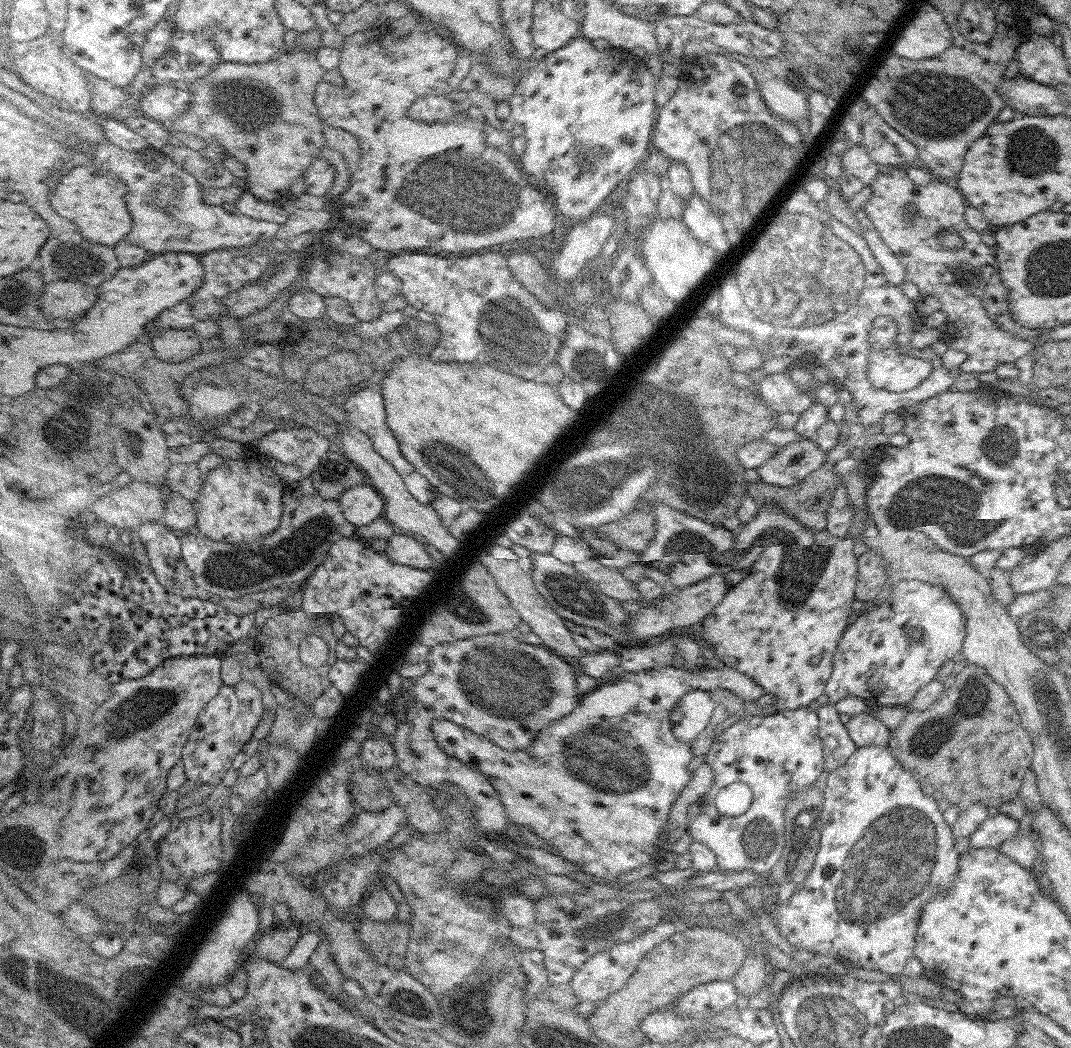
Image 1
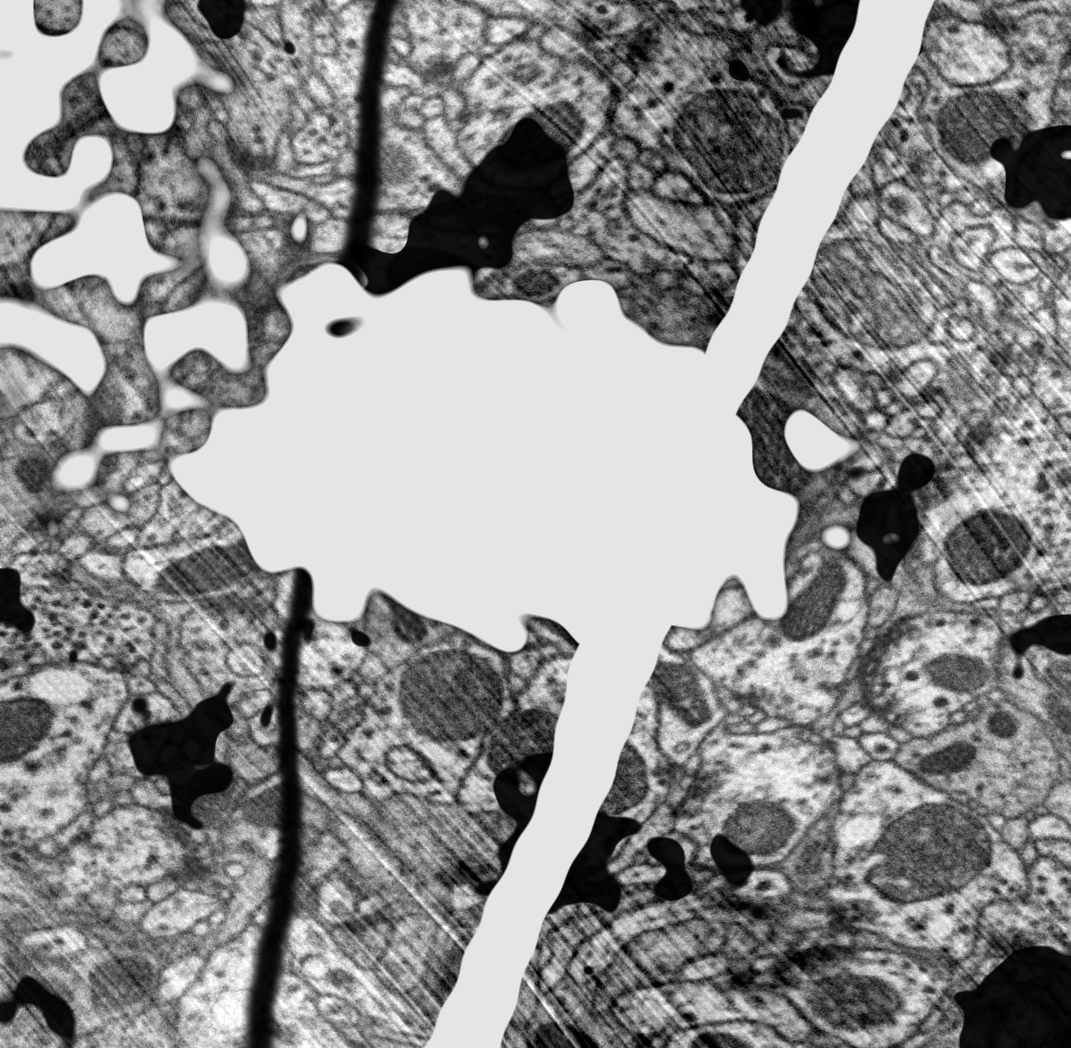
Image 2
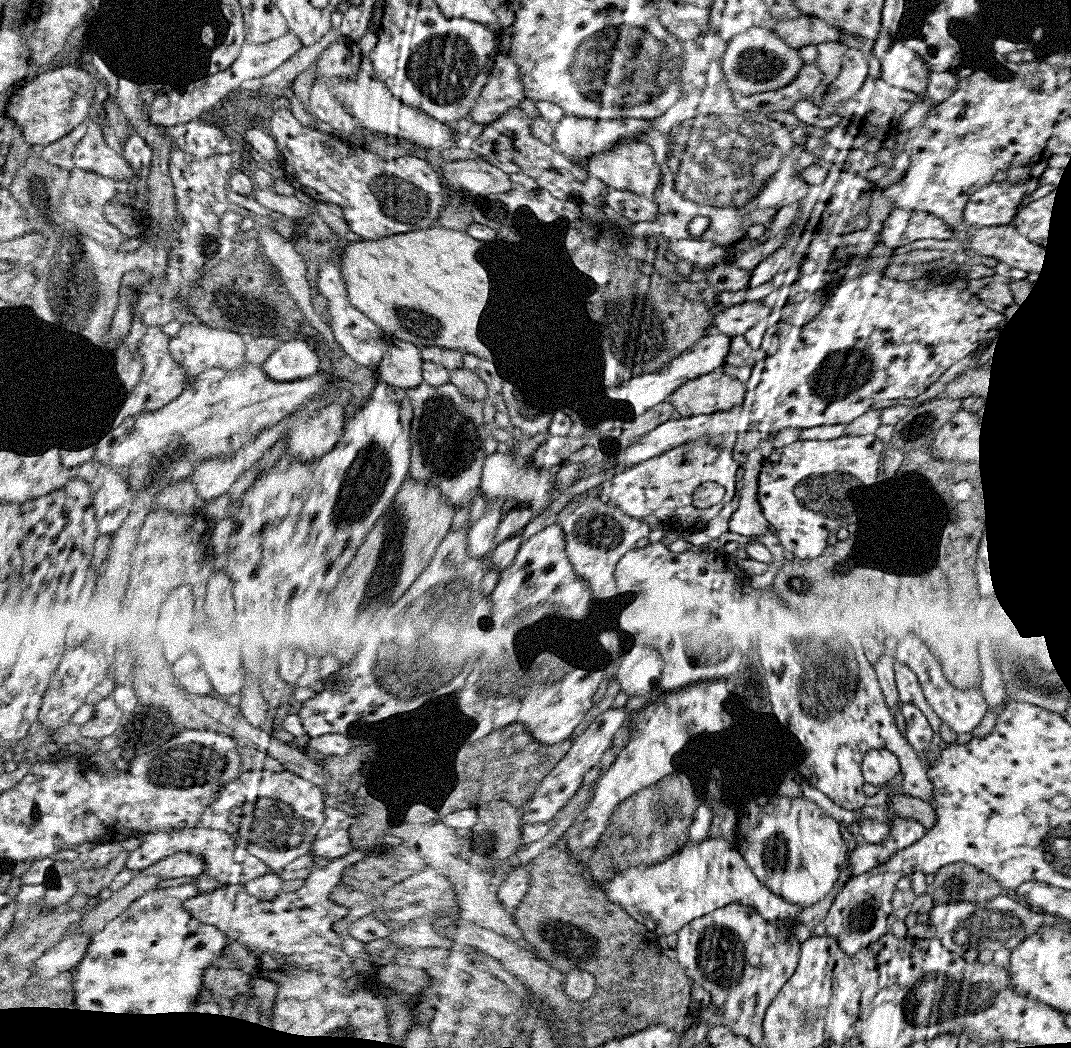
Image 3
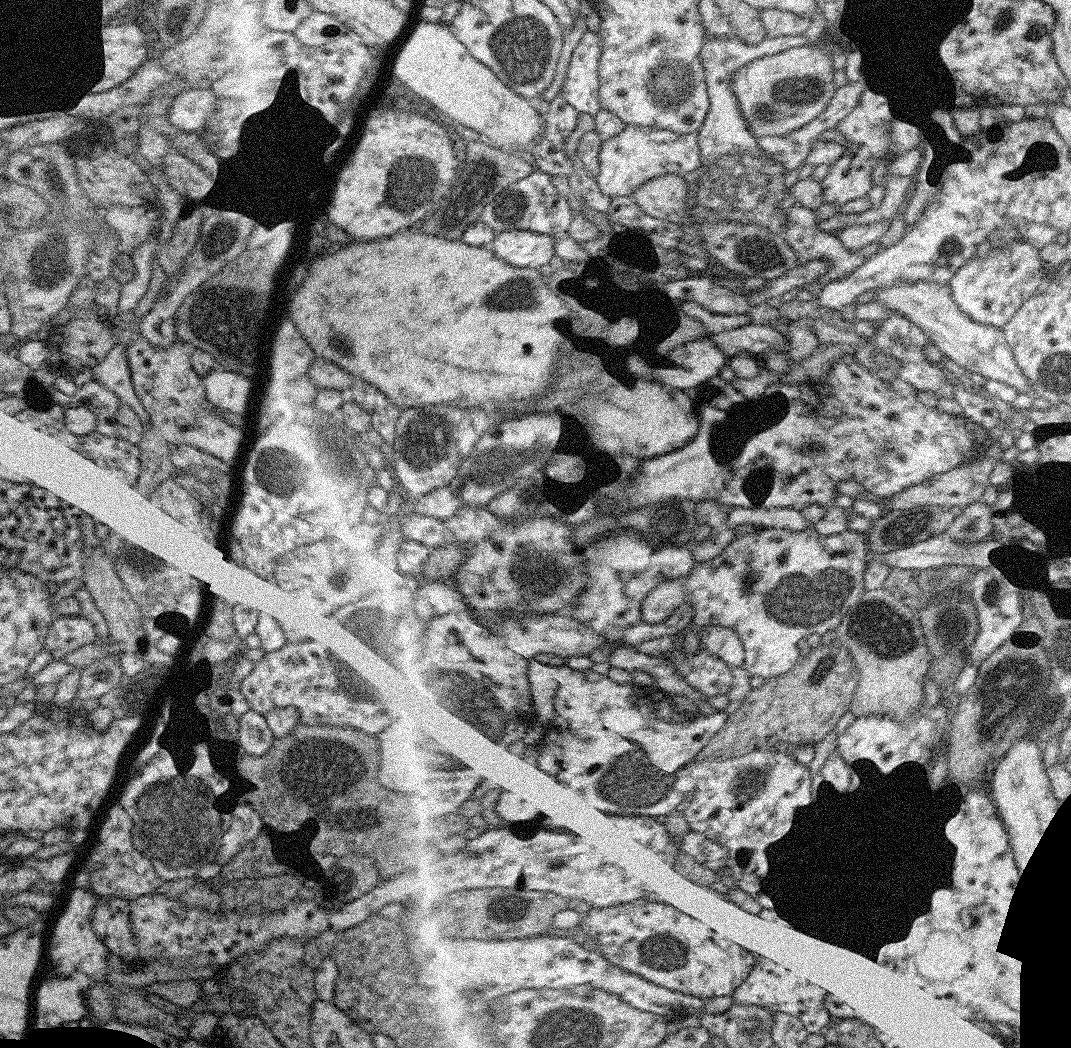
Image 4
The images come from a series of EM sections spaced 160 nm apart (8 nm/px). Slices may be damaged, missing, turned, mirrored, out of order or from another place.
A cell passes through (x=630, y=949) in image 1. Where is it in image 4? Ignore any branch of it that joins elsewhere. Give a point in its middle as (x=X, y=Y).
(x=613, y=869)

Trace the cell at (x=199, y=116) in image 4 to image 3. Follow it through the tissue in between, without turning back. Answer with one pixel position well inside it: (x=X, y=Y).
(x=138, y=153)

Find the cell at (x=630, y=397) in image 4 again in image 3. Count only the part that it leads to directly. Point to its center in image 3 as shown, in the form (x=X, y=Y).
(x=714, y=392)

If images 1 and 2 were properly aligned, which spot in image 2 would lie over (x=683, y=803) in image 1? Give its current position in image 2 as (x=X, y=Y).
(x=672, y=805)

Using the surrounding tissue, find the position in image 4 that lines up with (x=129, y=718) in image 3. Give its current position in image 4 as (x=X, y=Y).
(x=130, y=688)

